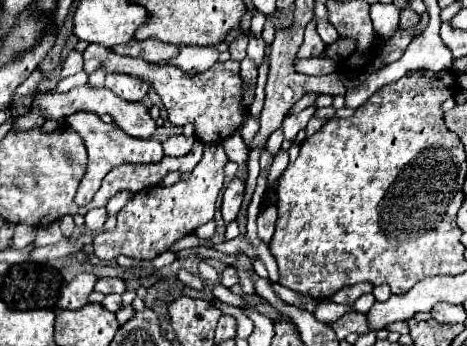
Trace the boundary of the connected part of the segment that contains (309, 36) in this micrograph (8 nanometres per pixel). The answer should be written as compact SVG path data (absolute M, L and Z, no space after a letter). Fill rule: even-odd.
M311 21L305 27L305 41L297 53L297 59L307 59L307 57L319 57L325 51L325 43L321 41L321 37L315 31L315 23Z

